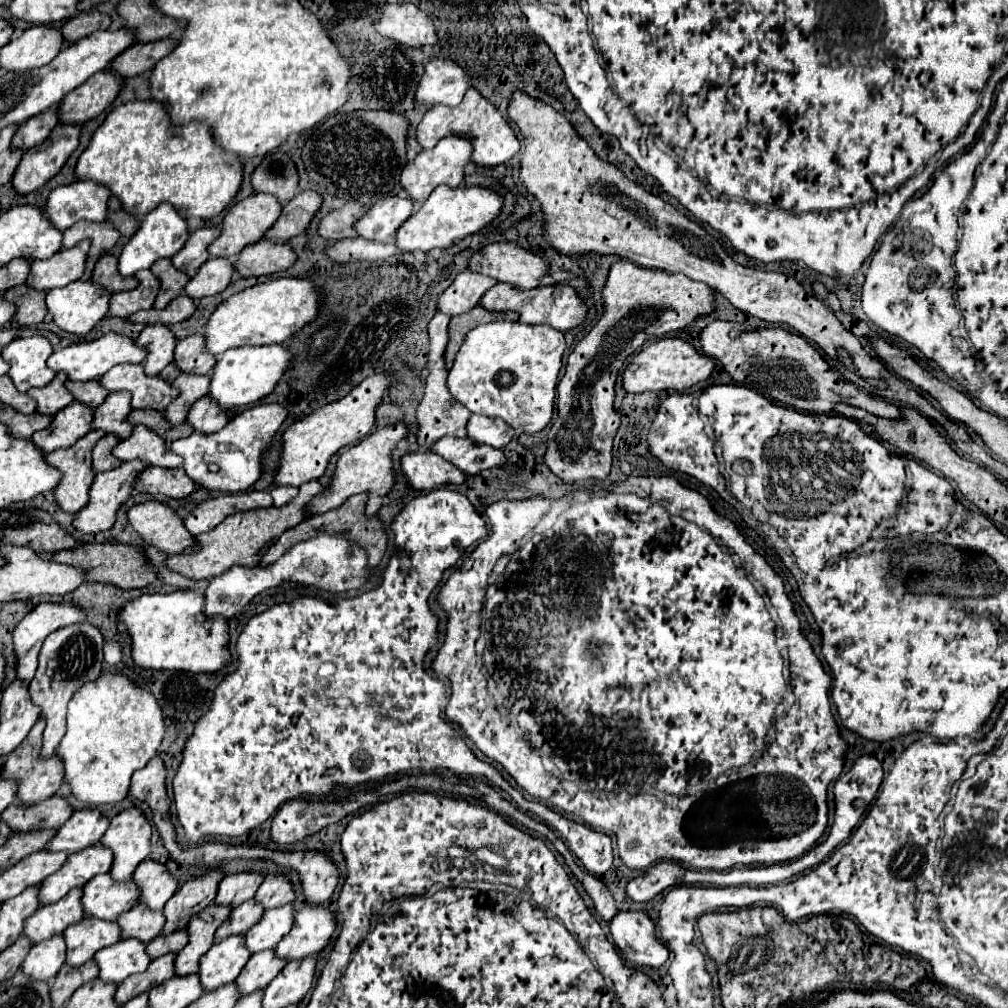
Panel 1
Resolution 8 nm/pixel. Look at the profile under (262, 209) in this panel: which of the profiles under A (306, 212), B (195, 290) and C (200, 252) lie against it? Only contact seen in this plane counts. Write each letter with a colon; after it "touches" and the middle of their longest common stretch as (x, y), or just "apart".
A: touches (275, 223)
B: touches (222, 257)
C: touches (214, 240)

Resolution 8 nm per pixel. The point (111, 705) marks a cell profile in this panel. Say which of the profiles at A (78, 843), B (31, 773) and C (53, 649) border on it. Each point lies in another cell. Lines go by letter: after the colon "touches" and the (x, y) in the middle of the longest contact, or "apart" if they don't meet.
A: touches (91, 806)
B: touches (62, 765)
C: touches (67, 707)

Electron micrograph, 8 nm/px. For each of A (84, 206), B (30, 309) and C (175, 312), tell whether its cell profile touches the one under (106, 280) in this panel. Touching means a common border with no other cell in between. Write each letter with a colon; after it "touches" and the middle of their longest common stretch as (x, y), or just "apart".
A: apart
B: apart
C: apart

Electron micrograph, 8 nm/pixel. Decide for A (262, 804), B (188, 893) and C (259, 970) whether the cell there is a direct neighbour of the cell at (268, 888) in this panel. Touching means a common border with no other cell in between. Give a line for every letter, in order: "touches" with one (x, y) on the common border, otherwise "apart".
A: apart
B: apart
C: apart

